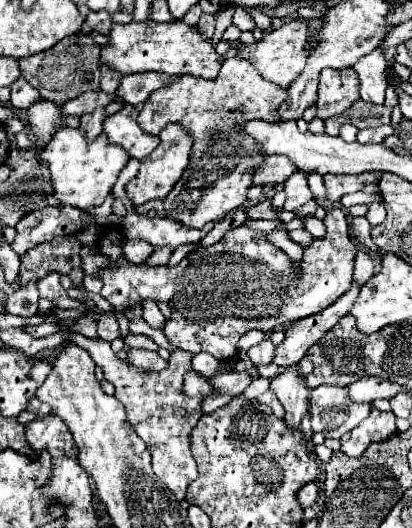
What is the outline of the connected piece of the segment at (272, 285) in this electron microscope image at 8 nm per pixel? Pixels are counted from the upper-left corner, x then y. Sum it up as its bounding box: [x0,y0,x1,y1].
[98,209,356,361]

